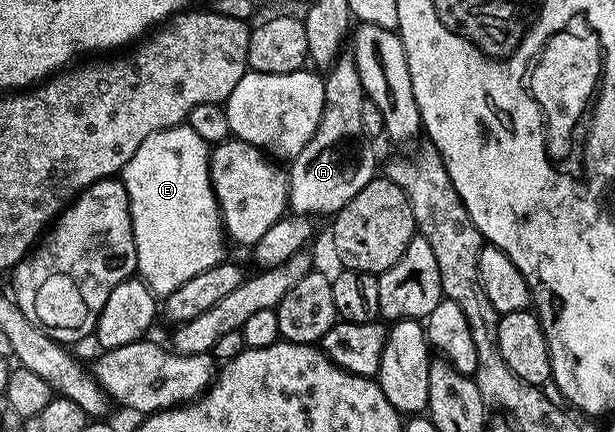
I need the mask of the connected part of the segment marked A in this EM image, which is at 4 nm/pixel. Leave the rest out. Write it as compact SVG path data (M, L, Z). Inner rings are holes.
M342 55L330 66L324 77L324 111L320 123L316 127L316 135L308 139L308 147L300 151L288 165L288 180L290 182L290 200L288 209L294 215L315 215L314 213L339 213L349 201L368 182L376 176L374 170L374 149L364 131L364 122L360 120L360 107L364 100L360 71L356 71L353 56Z

